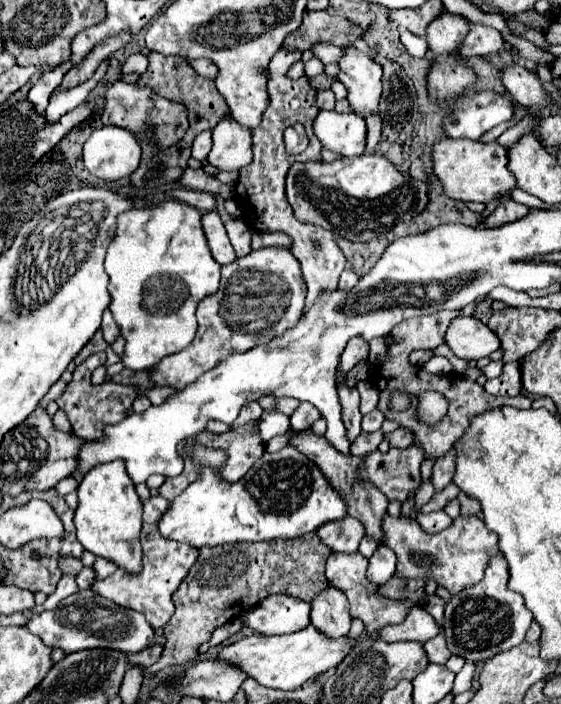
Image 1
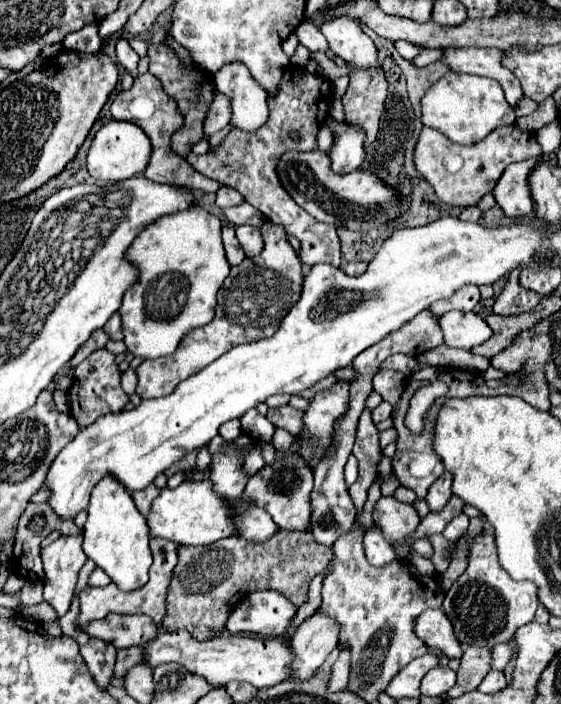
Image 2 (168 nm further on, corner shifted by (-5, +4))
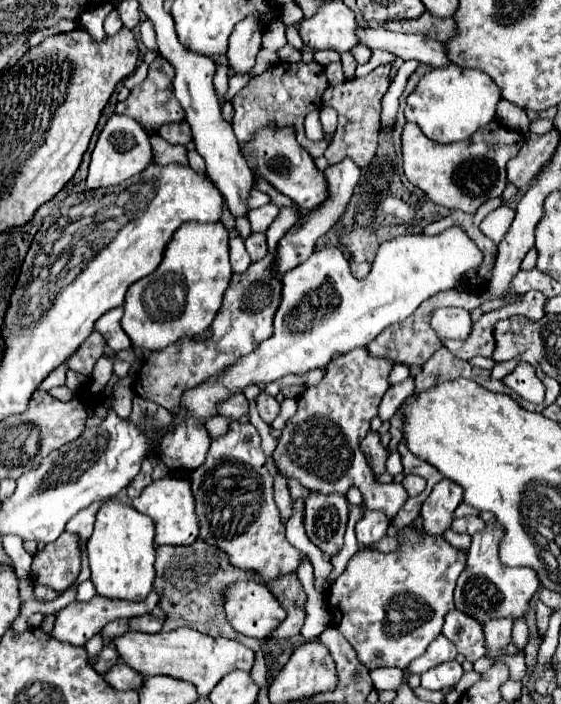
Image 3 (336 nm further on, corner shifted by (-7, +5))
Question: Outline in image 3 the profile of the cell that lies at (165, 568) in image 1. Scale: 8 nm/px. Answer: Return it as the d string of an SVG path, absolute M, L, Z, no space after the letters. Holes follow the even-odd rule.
M156 589L150 591L150 595L142 601L124 601L124 599L106 599L102 595L92 597L90 601L74 601L70 605L66 605L62 611L56 613L56 623L54 623L54 639L60 641L68 641L72 645L84 645L90 637L94 637L96 633L100 633L100 629L116 619L128 619L128 617L138 617L138 615L148 615L154 611L154 607L158 605L160 595Z

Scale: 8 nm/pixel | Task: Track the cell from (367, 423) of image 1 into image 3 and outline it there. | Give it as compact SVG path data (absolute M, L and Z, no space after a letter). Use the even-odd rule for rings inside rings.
M408 377L406 381L402 381L400 385L394 385L386 391L380 409L378 409L378 417L382 421L390 421L390 417L396 413L396 409L400 407L400 403L410 397L414 393L414 377Z

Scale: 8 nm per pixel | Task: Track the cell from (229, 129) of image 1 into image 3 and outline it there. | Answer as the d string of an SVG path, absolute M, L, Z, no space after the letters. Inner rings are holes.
M246 19L234 27L230 35L228 45L228 67L234 71L234 75L250 75L252 67L256 63L256 53L260 49L262 31L258 31L258 25L254 19Z

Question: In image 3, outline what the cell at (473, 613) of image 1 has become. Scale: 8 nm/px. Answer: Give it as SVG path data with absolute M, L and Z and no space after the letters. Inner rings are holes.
M486 527L472 535L472 545L468 549L468 565L460 573L456 591L454 591L454 605L458 611L466 613L468 617L480 621L482 625L490 619L512 617L514 621L524 617L530 609L530 599L538 591L540 583L532 569L528 567L506 567L498 559L498 541L502 537L500 527Z

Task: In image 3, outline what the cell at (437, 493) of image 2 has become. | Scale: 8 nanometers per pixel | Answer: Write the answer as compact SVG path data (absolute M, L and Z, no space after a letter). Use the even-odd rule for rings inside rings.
M442 479L434 485L432 493L422 505L424 531L432 537L442 535L452 525L452 513L462 501L462 487L458 487L450 479Z

